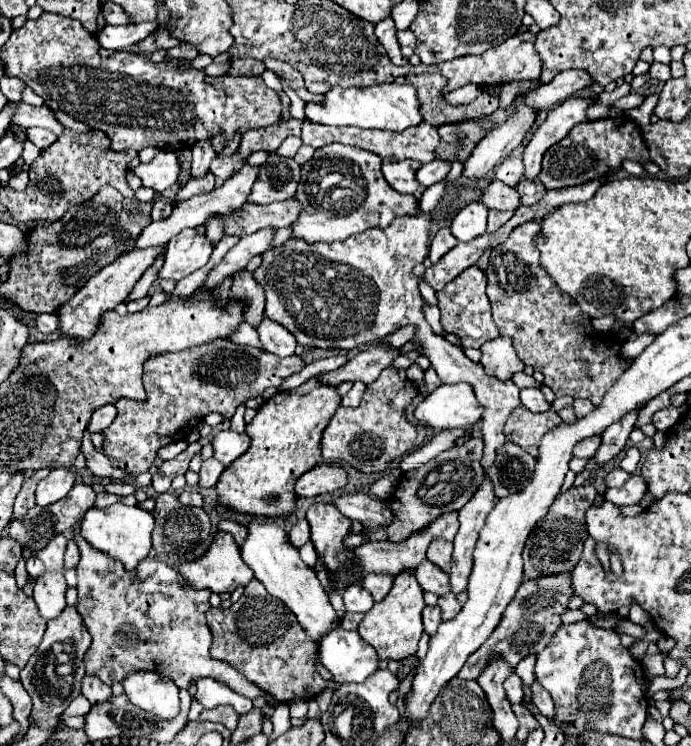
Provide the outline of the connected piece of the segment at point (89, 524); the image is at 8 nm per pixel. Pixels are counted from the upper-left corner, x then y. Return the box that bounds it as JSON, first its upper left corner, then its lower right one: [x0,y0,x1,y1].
[81,503,155,569]

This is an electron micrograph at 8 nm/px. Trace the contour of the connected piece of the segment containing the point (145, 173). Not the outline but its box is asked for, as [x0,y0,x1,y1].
[133,151,179,193]

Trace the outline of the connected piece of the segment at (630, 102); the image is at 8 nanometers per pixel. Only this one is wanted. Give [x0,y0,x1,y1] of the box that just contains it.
[611,93,643,111]

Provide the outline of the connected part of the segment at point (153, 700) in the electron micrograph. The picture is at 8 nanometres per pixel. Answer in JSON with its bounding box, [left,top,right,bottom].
[121,671,180,719]

